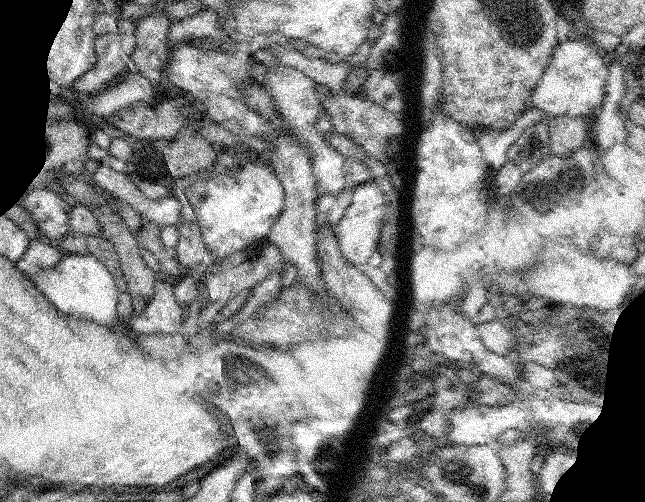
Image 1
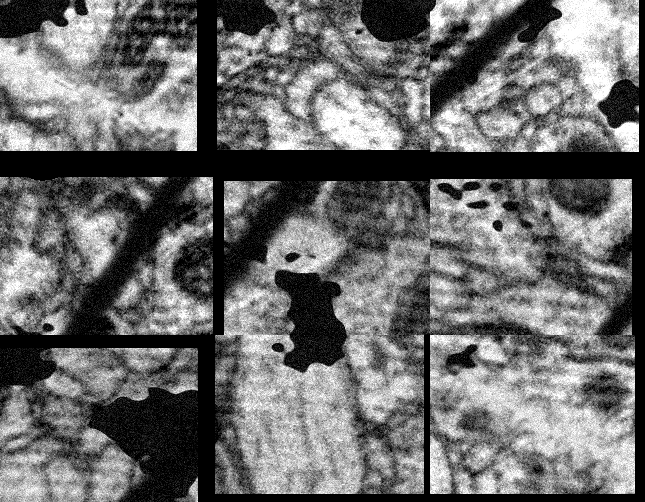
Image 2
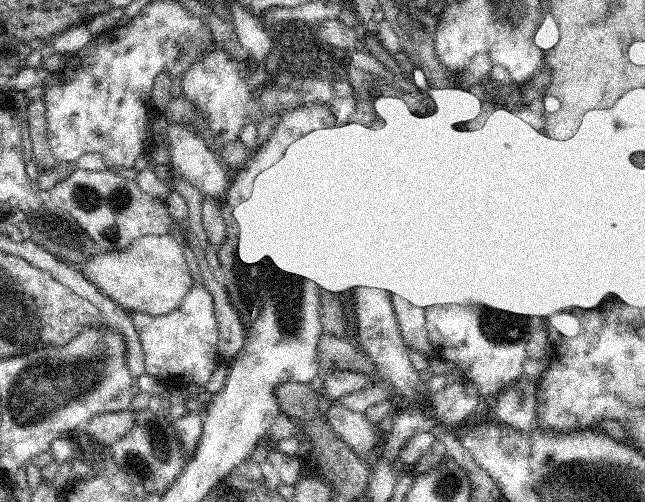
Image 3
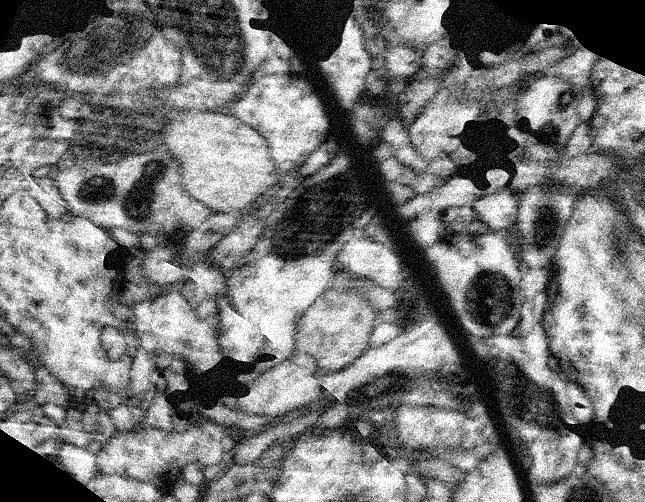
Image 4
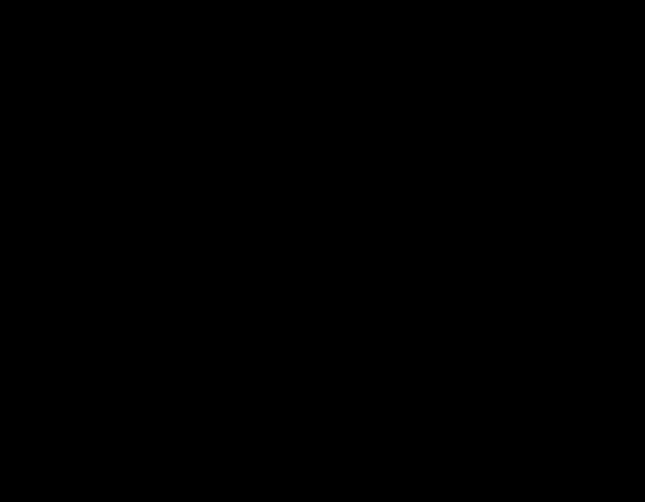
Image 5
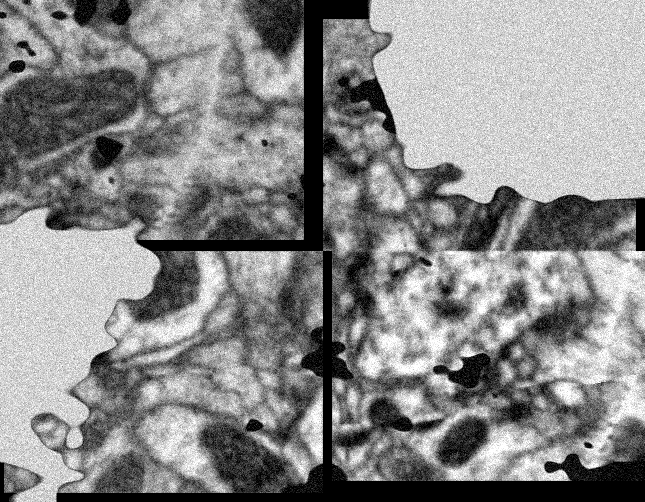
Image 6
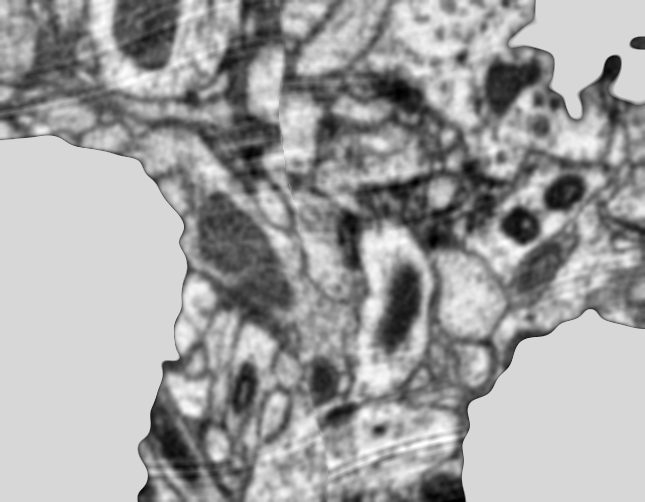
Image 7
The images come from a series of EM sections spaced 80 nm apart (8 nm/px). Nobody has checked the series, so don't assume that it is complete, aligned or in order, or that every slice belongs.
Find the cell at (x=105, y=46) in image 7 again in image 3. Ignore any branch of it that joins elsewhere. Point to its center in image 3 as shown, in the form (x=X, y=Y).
(x=503, y=16)

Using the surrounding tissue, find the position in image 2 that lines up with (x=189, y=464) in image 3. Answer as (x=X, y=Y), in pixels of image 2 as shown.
(x=628, y=71)

